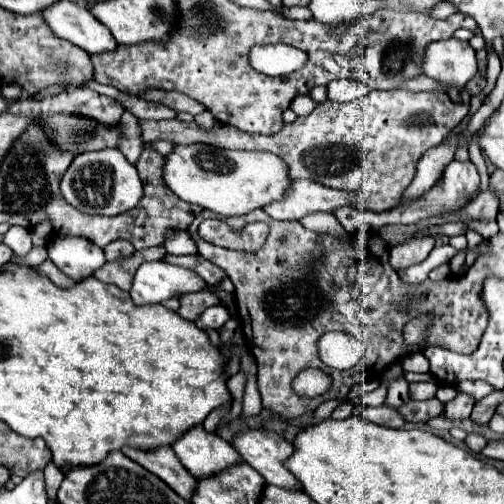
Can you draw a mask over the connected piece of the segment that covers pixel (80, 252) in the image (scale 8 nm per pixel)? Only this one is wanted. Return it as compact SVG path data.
M59 236L49 242L47 250L55 266L75 282L87 280L89 276L93 276L95 270L99 270L105 264L103 250L87 238Z

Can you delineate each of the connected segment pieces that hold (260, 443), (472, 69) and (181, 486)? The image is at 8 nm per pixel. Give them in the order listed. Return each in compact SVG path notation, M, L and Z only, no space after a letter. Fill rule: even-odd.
M247 430L235 438L233 446L267 484L285 490L303 490L297 478L283 466L283 462L293 454L293 444L283 440L279 434L269 430Z
M449 38L429 44L423 60L423 74L451 86L449 96L455 104L461 104L459 88L463 88L477 72L475 50L469 42Z
M123 446L121 452L133 462L141 464L151 474L155 474L157 478L161 478L163 482L167 482L167 486L171 486L171 490L175 490L181 498L187 498L191 502L191 490L195 490L195 478L183 468L183 464L179 464L175 452L169 446L163 446L155 452L143 452Z

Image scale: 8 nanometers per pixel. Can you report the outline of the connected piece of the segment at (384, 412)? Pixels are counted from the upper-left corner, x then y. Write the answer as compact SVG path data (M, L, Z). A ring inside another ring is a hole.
M385 404L377 408L365 408L363 418L375 424L381 424L381 426L389 426L389 428L401 428L405 424L403 416Z

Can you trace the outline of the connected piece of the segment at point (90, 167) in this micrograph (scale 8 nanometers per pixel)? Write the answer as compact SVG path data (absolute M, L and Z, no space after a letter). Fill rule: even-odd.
M117 148L83 152L79 154L61 180L61 192L65 200L83 214L115 216L135 208L143 196L143 186L137 170Z

